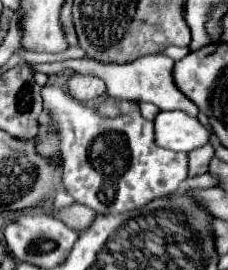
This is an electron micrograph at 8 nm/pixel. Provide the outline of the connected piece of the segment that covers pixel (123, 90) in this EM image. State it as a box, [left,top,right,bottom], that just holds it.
[31,55,198,117]

